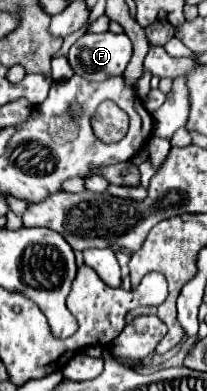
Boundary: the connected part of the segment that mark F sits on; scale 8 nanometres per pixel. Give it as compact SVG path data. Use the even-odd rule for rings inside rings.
M85 33L79 37L69 53L69 65L75 75L87 81L105 81L125 71L133 55L131 39L125 33Z

